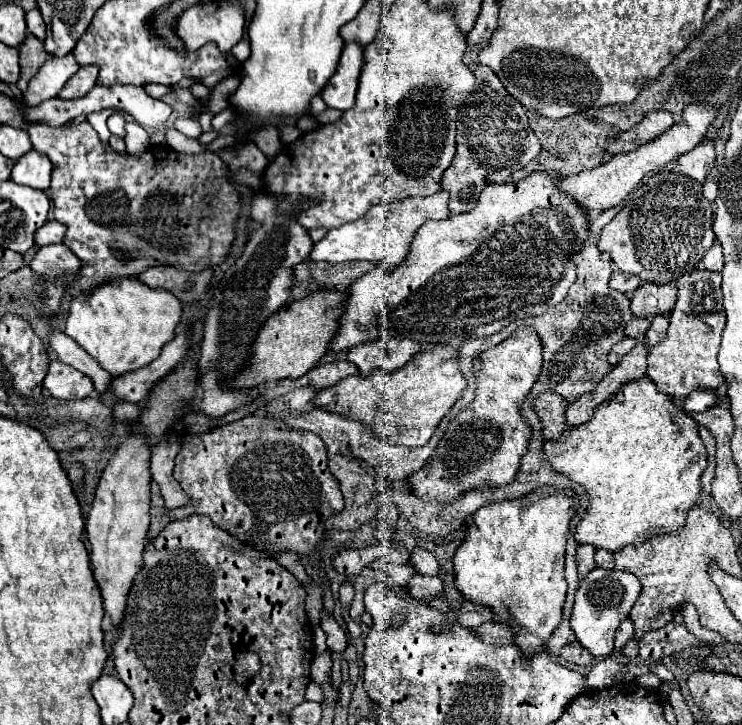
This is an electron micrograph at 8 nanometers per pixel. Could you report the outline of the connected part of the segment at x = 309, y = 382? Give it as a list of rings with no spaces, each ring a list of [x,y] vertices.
[[[333,360],[333,362],[325,362],[313,370],[309,370],[303,378],[295,380],[295,386],[313,386],[315,390],[321,388],[329,388],[333,384],[337,384],[341,378],[359,374],[359,370],[355,370],[355,364],[349,360]]]

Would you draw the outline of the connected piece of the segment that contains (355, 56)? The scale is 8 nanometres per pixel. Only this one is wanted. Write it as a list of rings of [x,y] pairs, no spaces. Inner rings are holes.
[[[353,42],[345,44],[335,74],[321,90],[321,98],[325,100],[327,108],[345,112],[355,104],[361,66],[363,66],[363,48]]]

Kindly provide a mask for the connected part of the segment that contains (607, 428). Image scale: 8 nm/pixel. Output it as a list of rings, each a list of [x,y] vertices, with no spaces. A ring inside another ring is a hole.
[[[639,378],[637,382],[627,382],[625,386],[621,386],[621,390],[617,390],[617,394],[613,394],[613,398],[605,400],[601,406],[595,408],[593,412],[593,418],[591,422],[587,424],[581,424],[577,428],[569,428],[565,430],[557,440],[547,440],[545,446],[543,446],[543,454],[547,458],[547,462],[551,464],[553,472],[559,472],[563,476],[567,476],[569,480],[581,484],[589,496],[589,506],[575,530],[575,542],[577,544],[589,544],[593,548],[605,548],[609,552],[619,552],[621,548],[625,546],[639,546],[645,542],[647,536],[653,536],[653,534],[667,534],[667,532],[673,532],[677,528],[681,528],[685,524],[685,518],[687,518],[687,510],[693,508],[699,500],[699,490],[701,490],[701,472],[707,468],[707,450],[699,438],[699,432],[697,432],[697,424],[693,422],[693,418],[689,418],[667,394],[661,394],[657,390],[657,386],[653,386],[653,382],[649,382],[649,378]]]

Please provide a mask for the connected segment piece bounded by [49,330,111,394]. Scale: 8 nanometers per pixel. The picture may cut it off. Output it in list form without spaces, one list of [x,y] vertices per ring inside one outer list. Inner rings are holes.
[[[51,330],[49,332],[51,336],[51,350],[57,354],[59,360],[65,360],[67,364],[73,364],[77,370],[81,370],[83,374],[87,374],[93,384],[95,384],[95,390],[99,394],[105,394],[109,382],[111,382],[111,374],[107,370],[103,370],[93,358],[89,358],[83,350],[79,350],[79,346],[67,336],[67,334],[61,334],[57,330]]]

